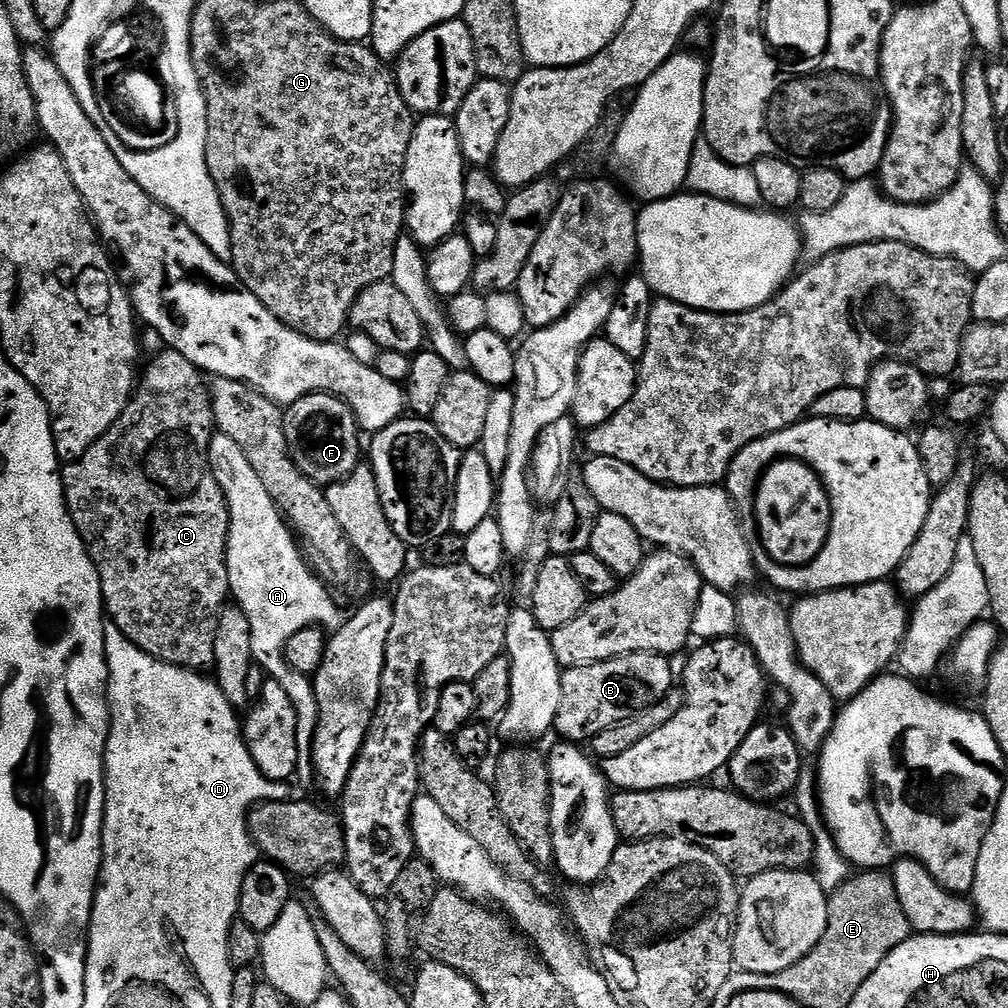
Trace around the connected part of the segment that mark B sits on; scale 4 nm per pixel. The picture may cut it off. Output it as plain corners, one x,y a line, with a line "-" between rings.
632,652
629,656
616,656
612,660
603,660
597,664
567,669
561,678
562,698
554,727
555,735
560,735
560,738
568,742
591,742
598,734
602,734
602,730
622,724
642,709
657,704
674,688
672,668
668,663
669,657
657,656
654,652

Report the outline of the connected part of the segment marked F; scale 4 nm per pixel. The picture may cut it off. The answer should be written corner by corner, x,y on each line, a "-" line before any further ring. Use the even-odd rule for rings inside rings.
315,392
287,405
284,429
292,461
302,474
306,474
306,478
318,485
327,486
346,478
362,462
362,429
356,423
352,407
339,396
331,396
328,392

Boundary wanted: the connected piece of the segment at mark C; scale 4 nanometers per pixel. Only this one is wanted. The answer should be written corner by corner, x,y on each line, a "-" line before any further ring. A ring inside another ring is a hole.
164,350
161,356
156,356
148,364
148,369
143,369
138,380
138,387
133,391
128,405
116,419
116,425
102,438
98,438
80,459
65,463
62,468
62,479
66,489
64,500
68,503
68,512
72,515
74,526
78,534
84,539
90,558
95,562
100,575
100,585
104,595
104,610
107,619
126,634
130,642
134,642
146,654
164,660
179,668
190,668
194,672
203,673
214,665
214,638
218,634
218,622
226,605
230,600
228,591
228,503
224,497
222,486
212,473
208,461
208,447
214,433
217,431
214,410
212,409
212,394
209,381
205,373
194,366
182,354
171,350

